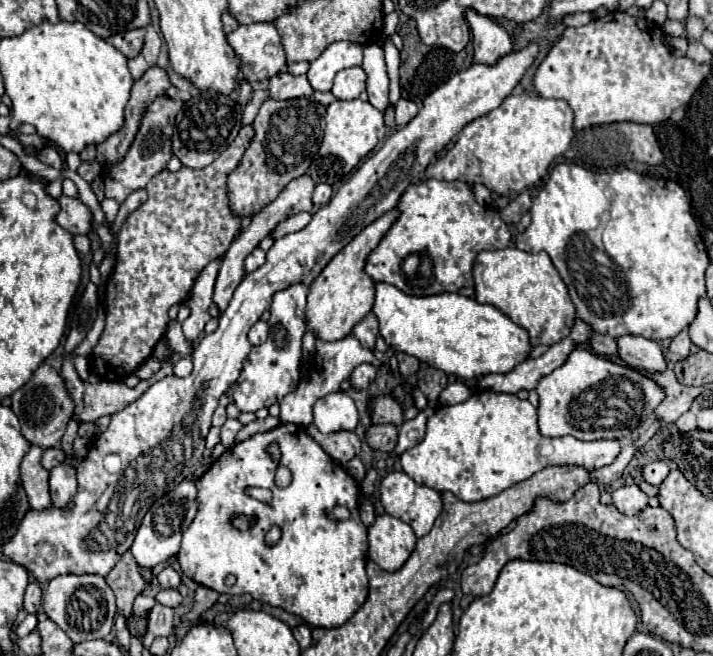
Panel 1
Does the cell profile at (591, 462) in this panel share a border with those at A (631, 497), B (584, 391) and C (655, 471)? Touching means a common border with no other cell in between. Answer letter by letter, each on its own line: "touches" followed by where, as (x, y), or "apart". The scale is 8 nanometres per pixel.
A: apart
B: touches (568, 435)
C: apart

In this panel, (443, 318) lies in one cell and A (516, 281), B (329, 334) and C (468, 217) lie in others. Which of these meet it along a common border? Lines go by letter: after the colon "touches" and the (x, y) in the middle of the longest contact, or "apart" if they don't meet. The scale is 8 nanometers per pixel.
A: touches (506, 316)
B: touches (373, 297)
C: touches (415, 294)

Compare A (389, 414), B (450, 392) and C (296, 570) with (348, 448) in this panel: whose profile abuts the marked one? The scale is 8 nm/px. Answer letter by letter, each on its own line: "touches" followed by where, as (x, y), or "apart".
A: apart
B: apart
C: touches (322, 448)

